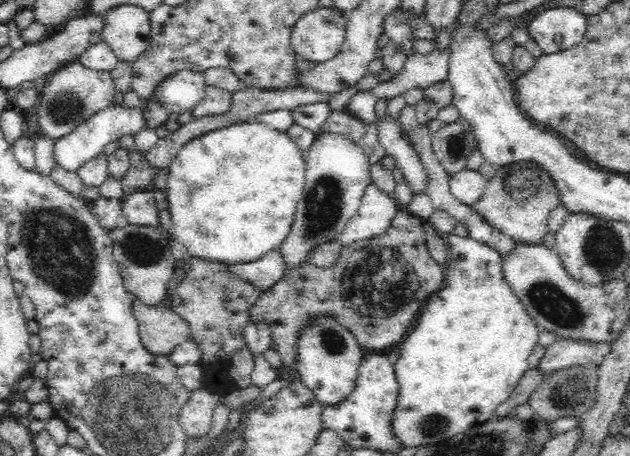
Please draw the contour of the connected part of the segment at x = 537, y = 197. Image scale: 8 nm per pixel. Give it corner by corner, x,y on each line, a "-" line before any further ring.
523,162
498,167
494,177
487,181
483,195
468,206
471,211
478,213
487,225
513,238
516,244
536,245
542,244
543,237
547,235
549,212
561,203
560,193
546,171
535,163

